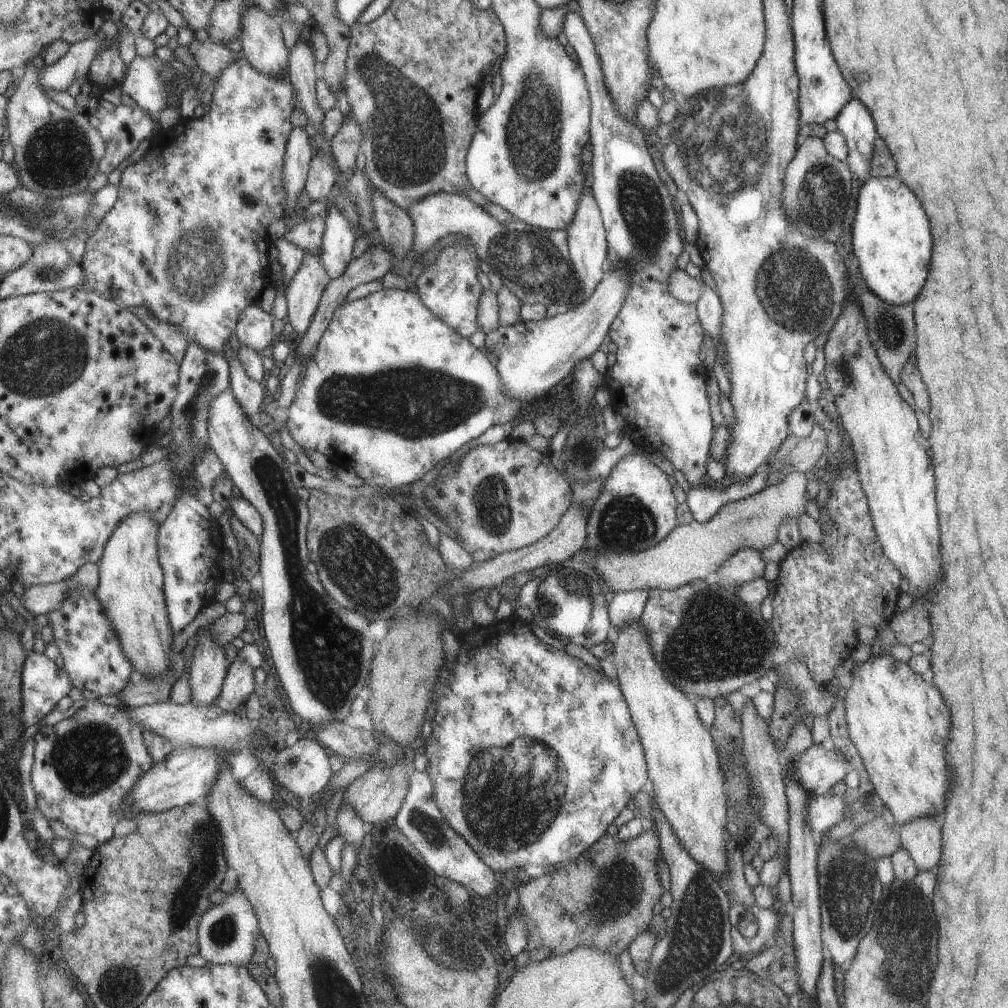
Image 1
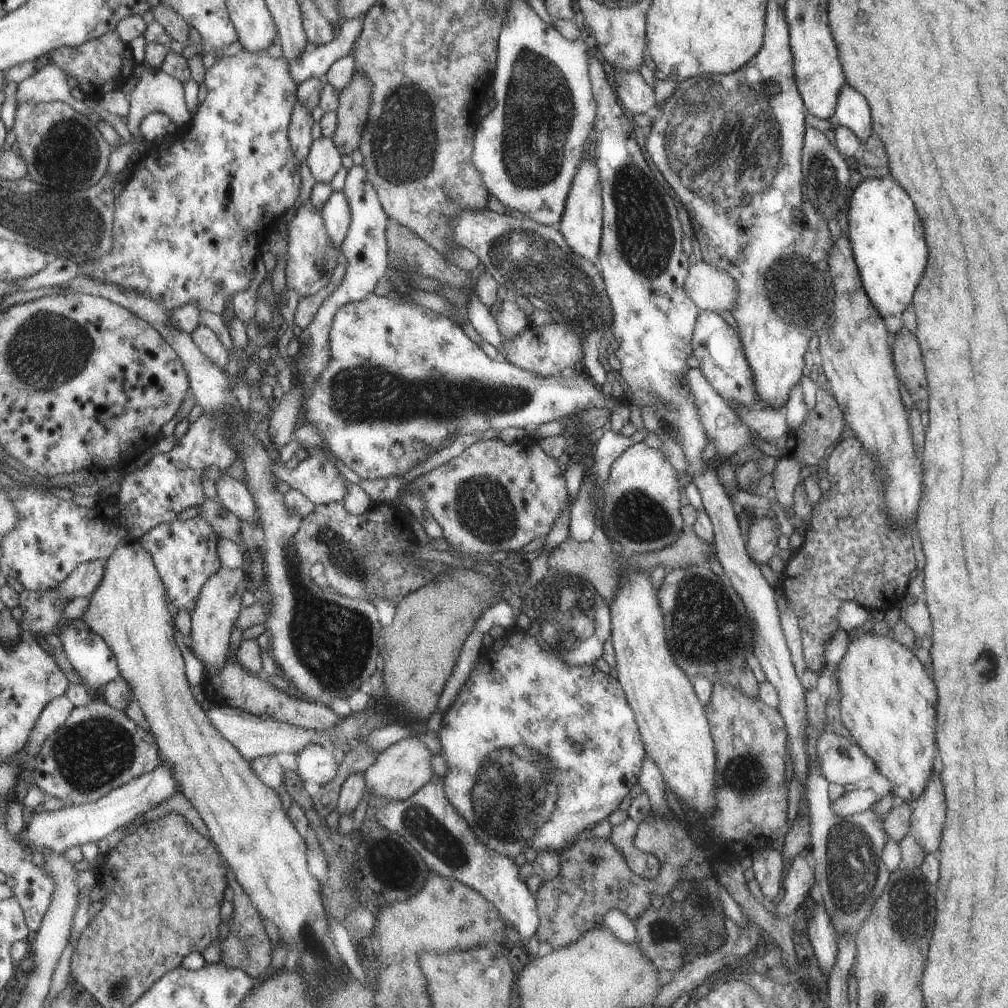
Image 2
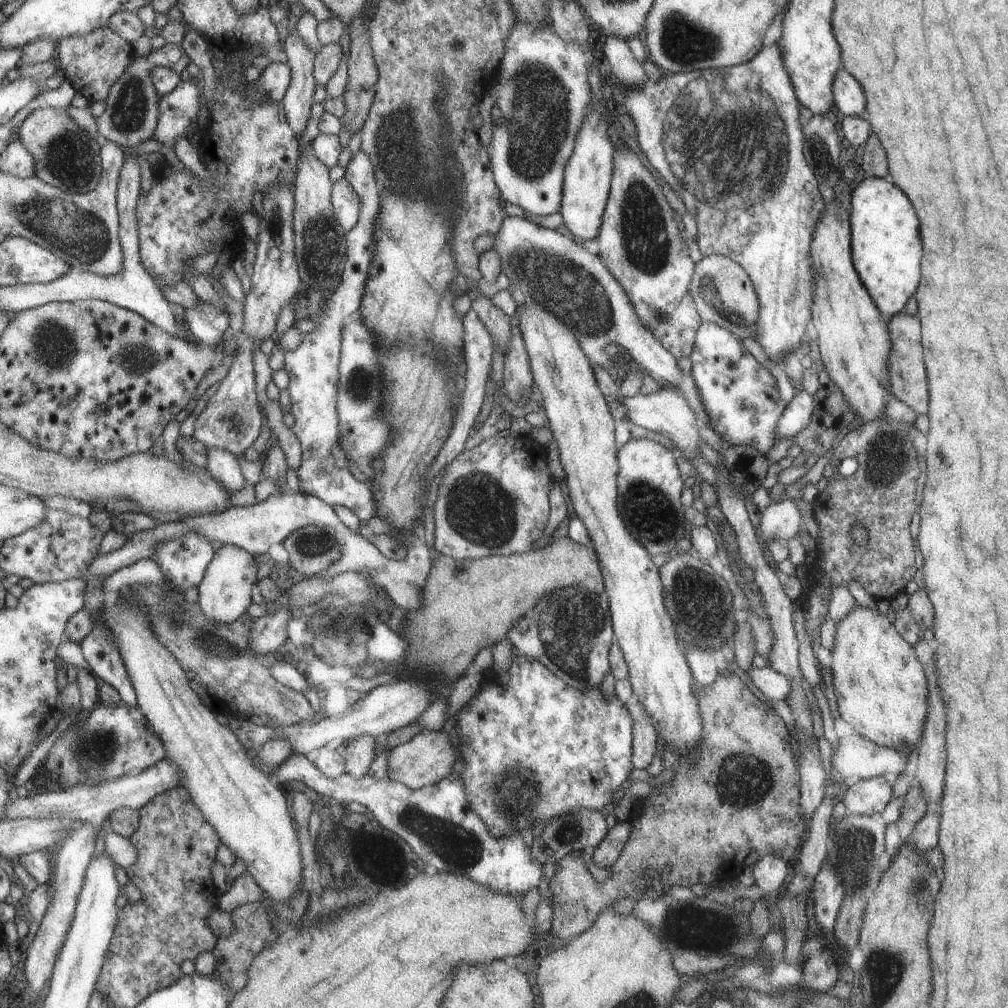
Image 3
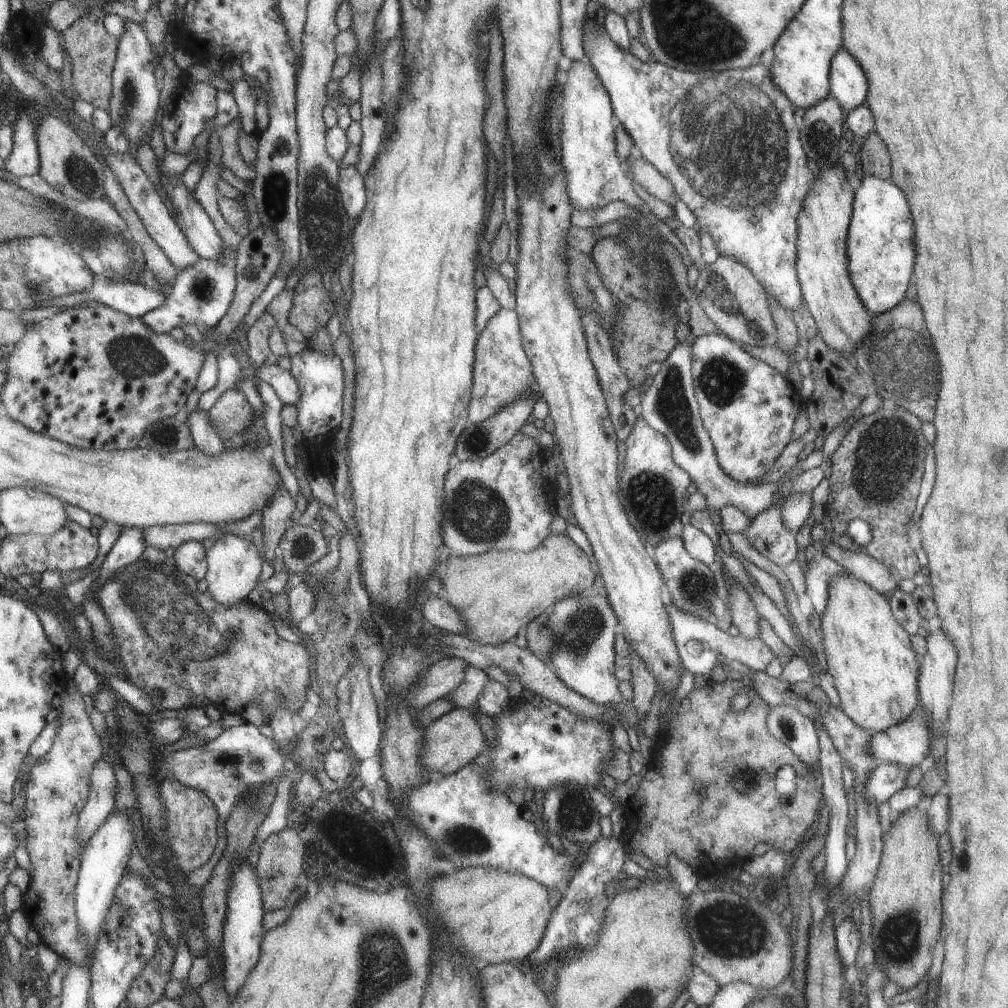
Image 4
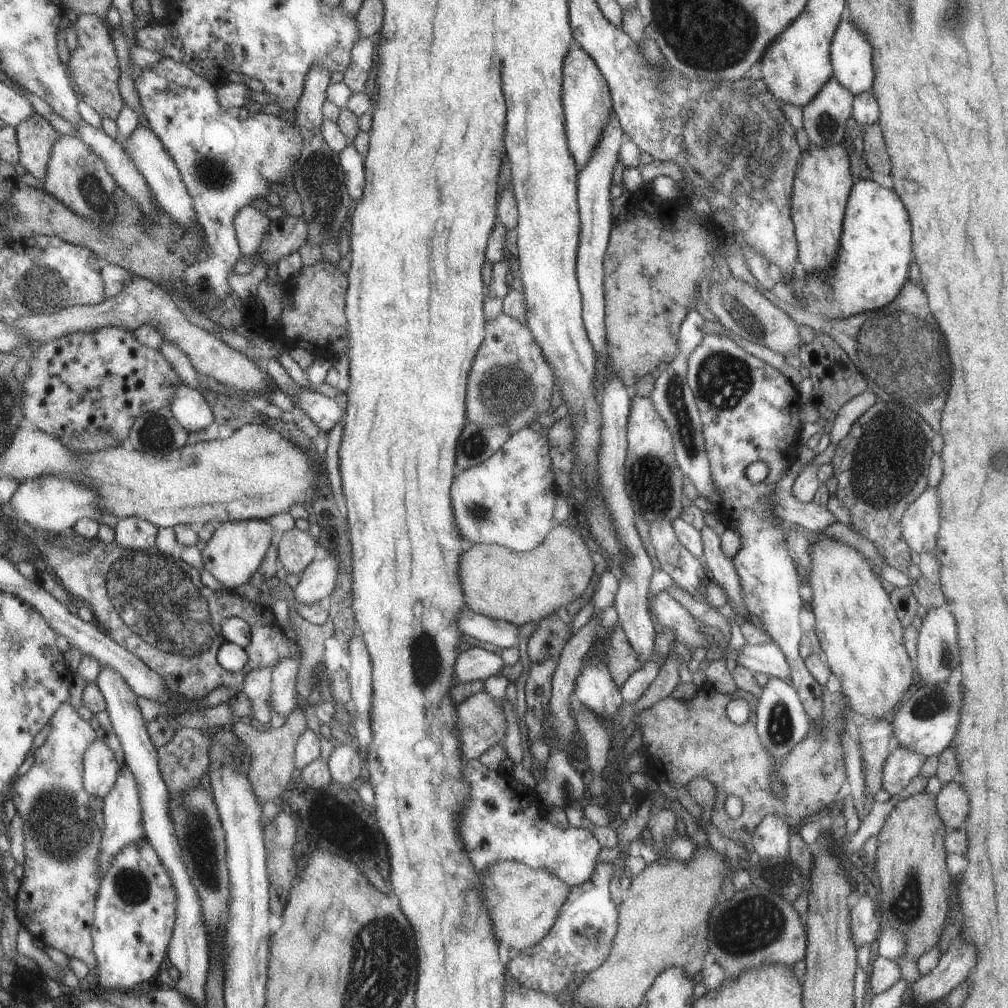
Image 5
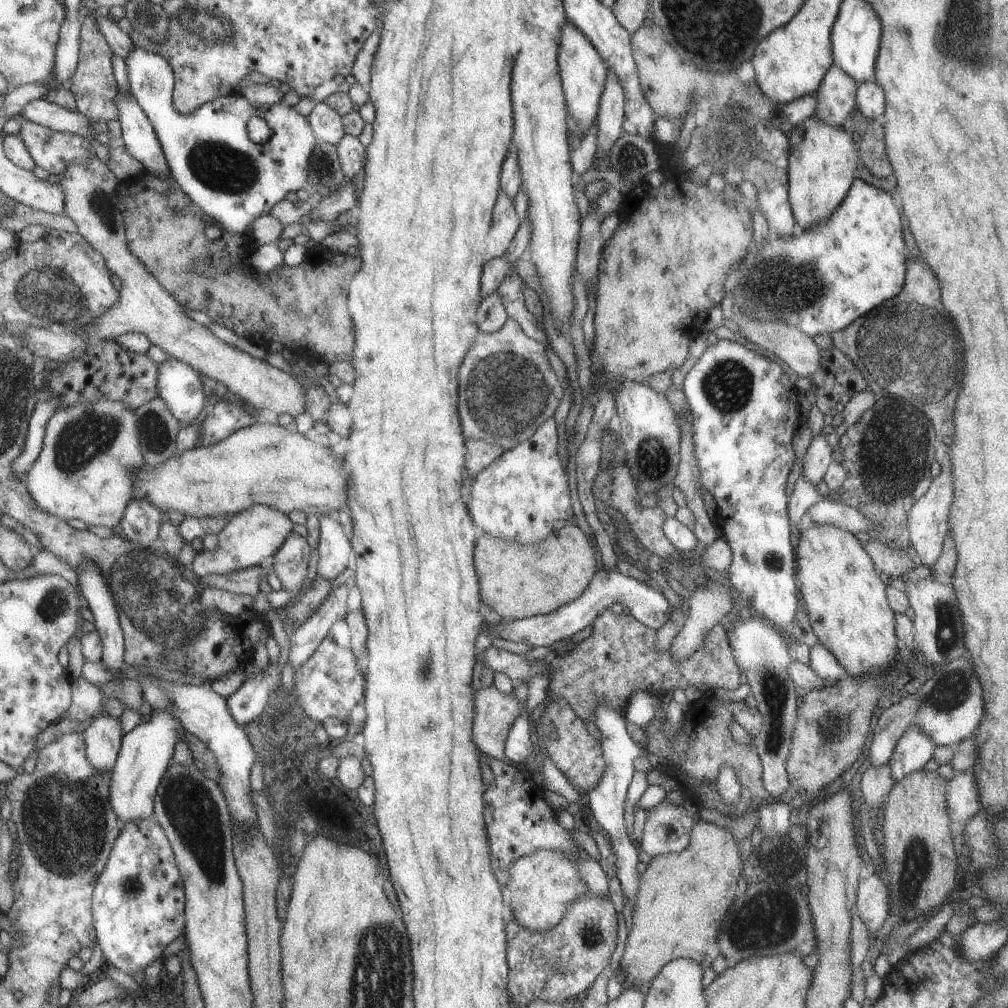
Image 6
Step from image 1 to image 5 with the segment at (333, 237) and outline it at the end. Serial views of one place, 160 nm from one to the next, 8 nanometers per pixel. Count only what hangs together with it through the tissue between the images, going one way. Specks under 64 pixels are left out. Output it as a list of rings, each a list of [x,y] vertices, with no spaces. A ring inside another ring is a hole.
[[[348,144],[338,153],[338,158],[344,176],[345,190],[349,198],[357,202],[364,188],[363,156],[355,150],[353,144]]]

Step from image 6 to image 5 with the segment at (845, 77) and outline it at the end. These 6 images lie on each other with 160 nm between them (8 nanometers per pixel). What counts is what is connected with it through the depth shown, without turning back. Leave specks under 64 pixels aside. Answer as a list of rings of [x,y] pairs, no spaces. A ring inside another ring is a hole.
[[[833,77],[810,103],[803,106],[803,130],[810,144],[825,148],[842,142],[852,98],[851,92]]]

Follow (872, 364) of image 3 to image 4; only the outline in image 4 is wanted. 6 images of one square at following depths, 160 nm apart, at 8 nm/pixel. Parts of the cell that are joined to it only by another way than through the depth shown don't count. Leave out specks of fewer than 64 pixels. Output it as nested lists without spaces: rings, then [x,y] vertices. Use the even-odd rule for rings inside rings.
[[[825,167],[820,169],[819,174],[811,183],[810,190],[802,202],[802,210],[798,212],[798,254],[797,273],[801,285],[803,302],[807,305],[816,328],[817,334],[835,352],[847,357],[852,361],[852,349],[860,344],[860,340],[870,332],[873,316],[869,316],[867,324],[867,309],[863,306],[862,300],[855,292],[853,282],[850,280],[846,264],[846,236],[849,230],[849,218],[851,218],[851,200],[853,198],[852,186],[847,184],[847,177],[840,167]]]

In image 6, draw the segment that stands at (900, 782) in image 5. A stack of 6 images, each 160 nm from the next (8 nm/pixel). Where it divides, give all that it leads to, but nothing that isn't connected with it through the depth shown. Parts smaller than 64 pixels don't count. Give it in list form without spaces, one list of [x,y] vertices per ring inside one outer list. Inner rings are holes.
[[[909,725],[893,748],[888,760],[890,775],[894,784],[906,774],[923,768],[932,758],[936,744],[917,725]]]

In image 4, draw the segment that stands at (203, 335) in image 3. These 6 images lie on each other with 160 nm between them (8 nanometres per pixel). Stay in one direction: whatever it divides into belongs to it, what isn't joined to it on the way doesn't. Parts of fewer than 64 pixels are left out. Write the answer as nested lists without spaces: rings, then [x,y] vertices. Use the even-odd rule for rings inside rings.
[[[222,243],[220,255],[216,259],[198,258],[195,264],[178,273],[173,292],[165,304],[158,309],[150,310],[141,317],[157,334],[169,334],[173,328],[194,323],[199,330],[211,329],[227,312],[234,297],[236,287],[235,266],[236,251],[230,250]]]

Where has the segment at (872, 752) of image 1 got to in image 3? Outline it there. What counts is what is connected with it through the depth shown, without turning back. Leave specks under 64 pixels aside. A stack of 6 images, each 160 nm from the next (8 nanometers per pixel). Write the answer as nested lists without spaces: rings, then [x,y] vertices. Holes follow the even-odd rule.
[[[856,602],[851,607],[851,611],[847,612],[843,618],[837,620],[835,623],[835,638],[833,641],[833,646],[829,649],[831,654],[831,665],[830,665],[830,674],[832,675],[832,685],[834,690],[834,695],[836,698],[836,704],[840,718],[842,718],[849,726],[852,728],[854,734],[861,735],[863,738],[878,744],[879,746],[891,747],[892,749],[901,749],[905,751],[908,756],[912,750],[916,750],[916,744],[922,735],[922,726],[926,720],[926,714],[929,710],[926,694],[927,688],[925,688],[925,677],[923,676],[923,668],[919,664],[918,657],[915,656],[914,647],[912,647],[908,642],[905,642],[893,626],[891,622],[881,616],[877,609],[867,608],[858,605]]]

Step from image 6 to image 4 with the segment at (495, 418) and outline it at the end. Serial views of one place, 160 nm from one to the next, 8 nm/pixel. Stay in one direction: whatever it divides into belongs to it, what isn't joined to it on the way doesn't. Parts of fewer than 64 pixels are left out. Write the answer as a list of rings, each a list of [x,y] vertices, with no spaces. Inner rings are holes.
[[[500,307],[478,334],[474,348],[473,387],[470,392],[469,422],[481,423],[522,395],[539,394],[532,364],[521,344],[516,312]]]

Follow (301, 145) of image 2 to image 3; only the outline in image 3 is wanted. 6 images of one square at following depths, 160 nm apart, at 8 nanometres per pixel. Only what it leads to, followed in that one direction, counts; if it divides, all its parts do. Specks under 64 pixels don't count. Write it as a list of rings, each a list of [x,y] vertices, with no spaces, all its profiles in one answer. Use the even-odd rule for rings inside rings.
[[[296,24],[295,29],[285,35],[282,44],[285,46],[286,63],[290,68],[290,77],[287,88],[282,93],[282,107],[285,109],[286,120],[295,132],[295,136],[300,137],[305,128],[309,108],[314,103],[312,94],[314,89],[313,60],[314,52],[306,45],[306,42],[298,35]]]

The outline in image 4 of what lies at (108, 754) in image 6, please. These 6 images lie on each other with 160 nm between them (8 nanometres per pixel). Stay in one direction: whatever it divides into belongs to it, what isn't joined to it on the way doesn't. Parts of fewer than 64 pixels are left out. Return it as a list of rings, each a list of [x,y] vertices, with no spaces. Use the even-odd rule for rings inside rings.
[[[99,759],[91,775],[90,796],[80,814],[78,841],[84,846],[115,809],[117,778],[111,762]]]

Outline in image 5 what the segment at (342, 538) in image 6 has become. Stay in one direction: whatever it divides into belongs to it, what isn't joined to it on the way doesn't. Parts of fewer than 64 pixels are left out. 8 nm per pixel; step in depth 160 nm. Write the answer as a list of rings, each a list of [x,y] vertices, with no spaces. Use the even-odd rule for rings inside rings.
[[[331,550],[330,555],[328,552],[322,552],[315,562],[311,562],[293,589],[295,602],[311,605],[329,596],[336,584],[338,562],[335,550]]]

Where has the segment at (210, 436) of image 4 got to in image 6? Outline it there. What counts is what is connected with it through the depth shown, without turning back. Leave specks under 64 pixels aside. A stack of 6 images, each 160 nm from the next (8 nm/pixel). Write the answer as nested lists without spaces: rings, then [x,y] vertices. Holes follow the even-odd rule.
[[[171,356],[159,367],[159,396],[183,424],[195,420],[203,409],[201,382],[195,371],[190,364]]]

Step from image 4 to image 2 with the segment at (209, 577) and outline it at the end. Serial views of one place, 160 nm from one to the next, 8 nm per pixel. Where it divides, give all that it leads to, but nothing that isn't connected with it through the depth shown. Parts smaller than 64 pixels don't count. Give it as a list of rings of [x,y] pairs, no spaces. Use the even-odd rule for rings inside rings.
[[[221,566],[206,580],[199,591],[198,599],[195,601],[195,610],[191,614],[191,632],[188,637],[188,645],[204,667],[204,676],[223,666],[227,658],[229,632],[242,610],[241,594],[243,592],[245,592],[245,576],[243,576],[241,567],[232,569]]]

